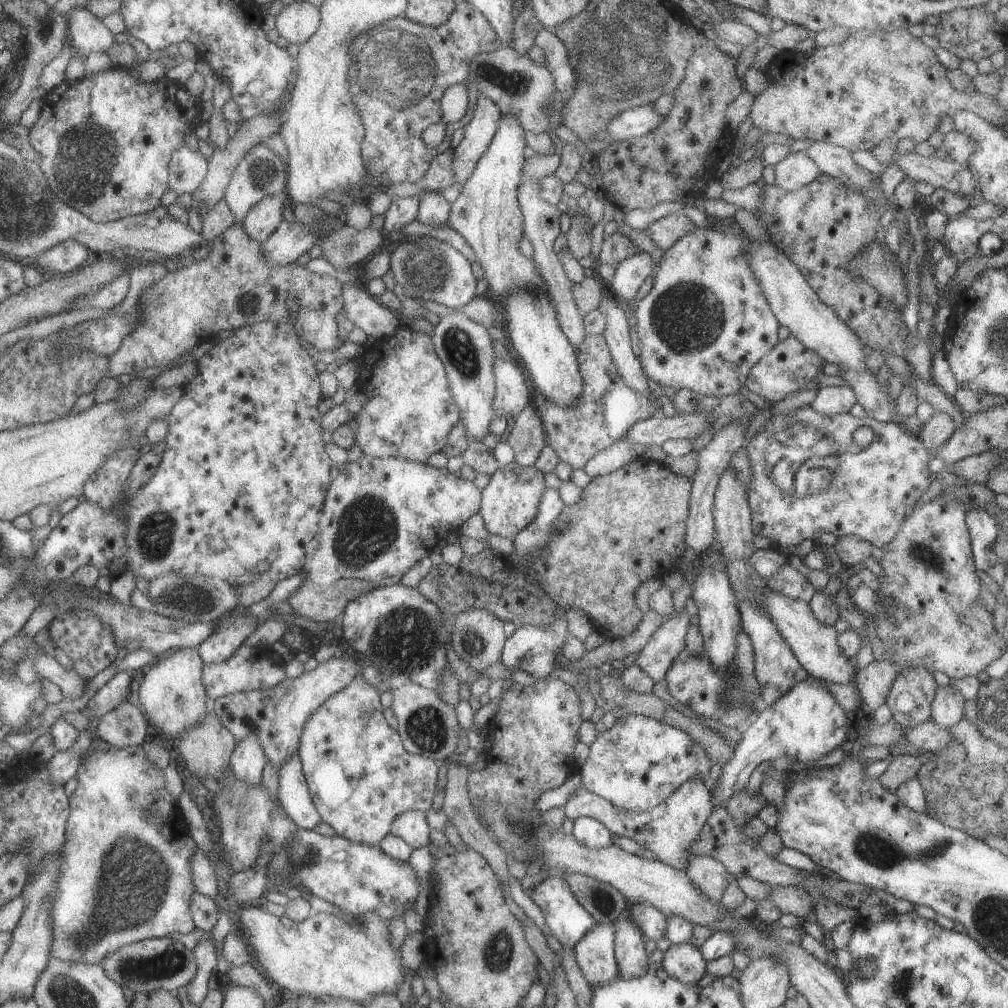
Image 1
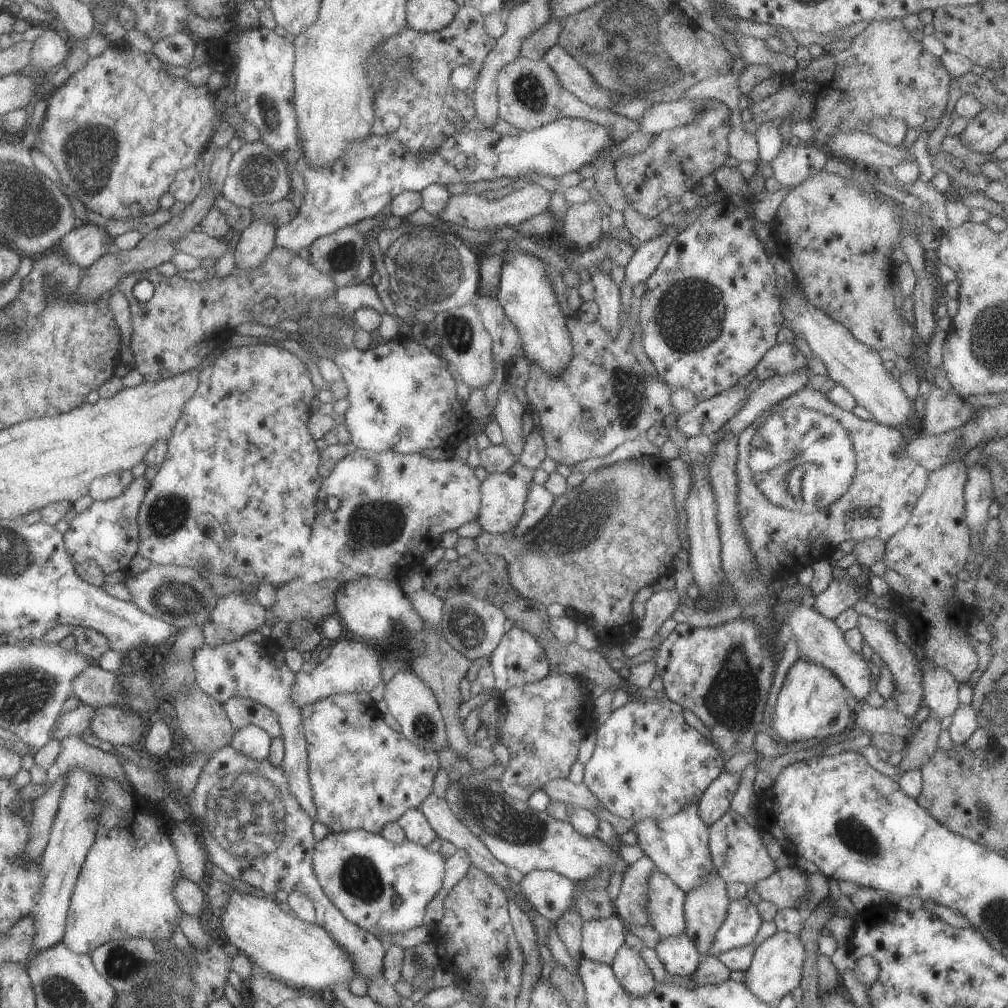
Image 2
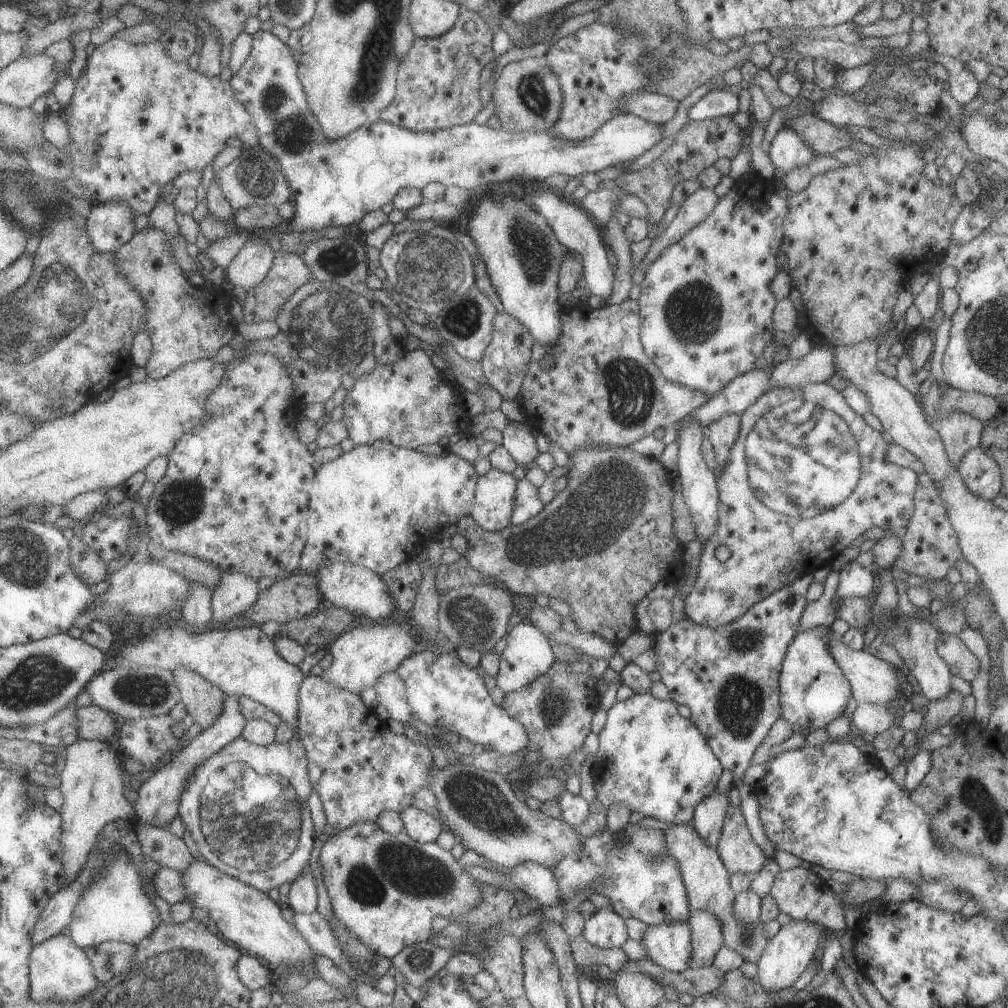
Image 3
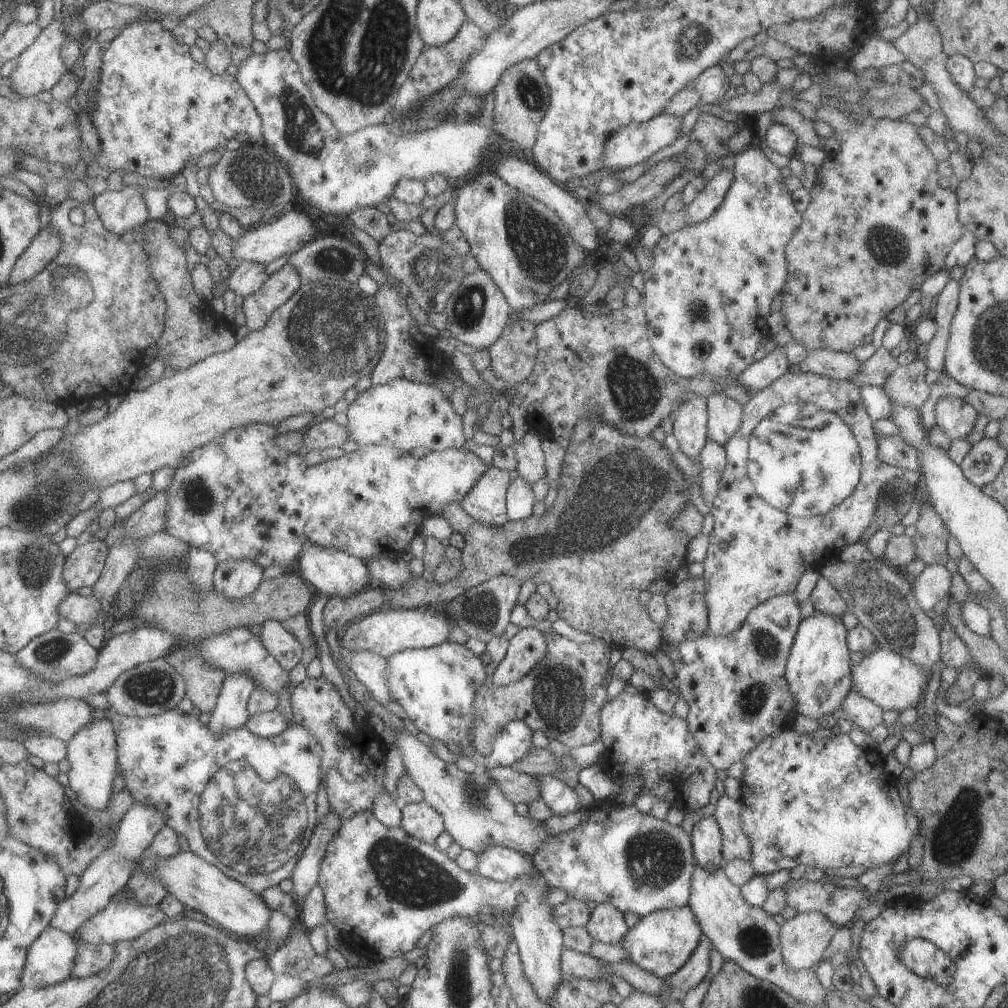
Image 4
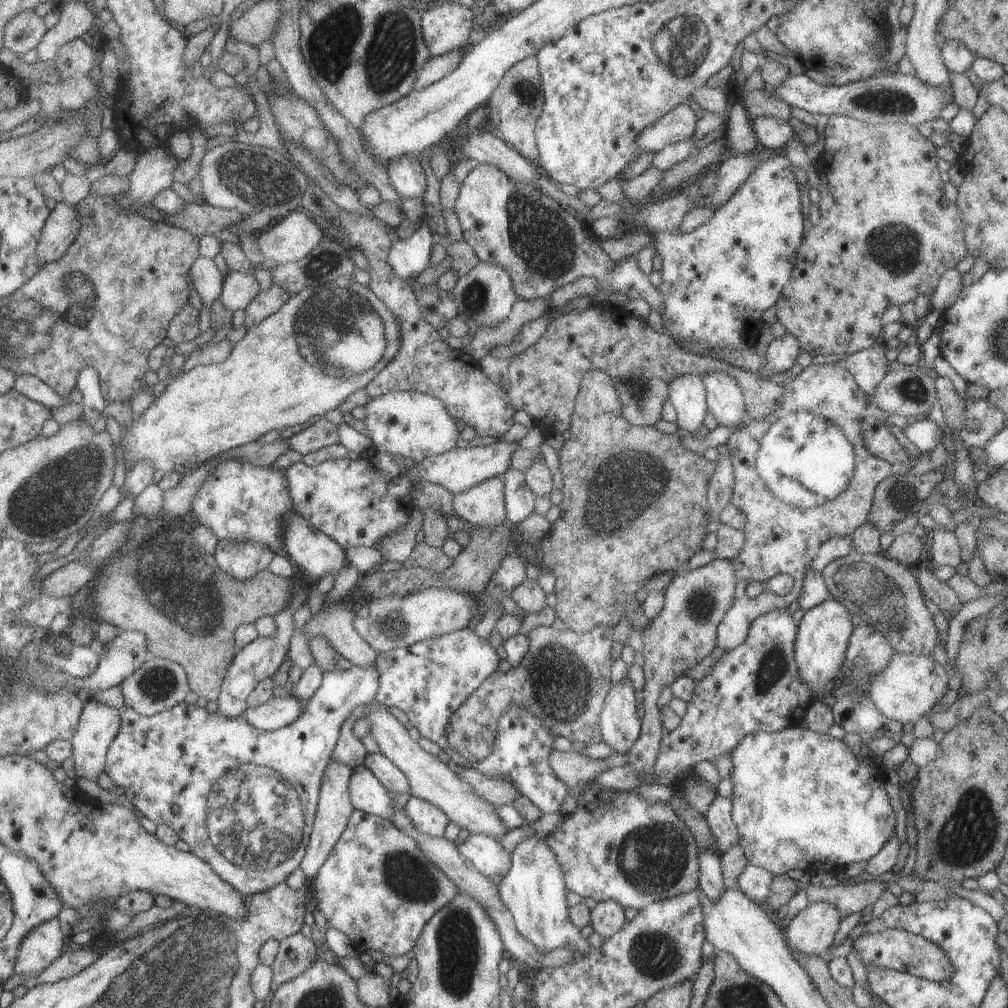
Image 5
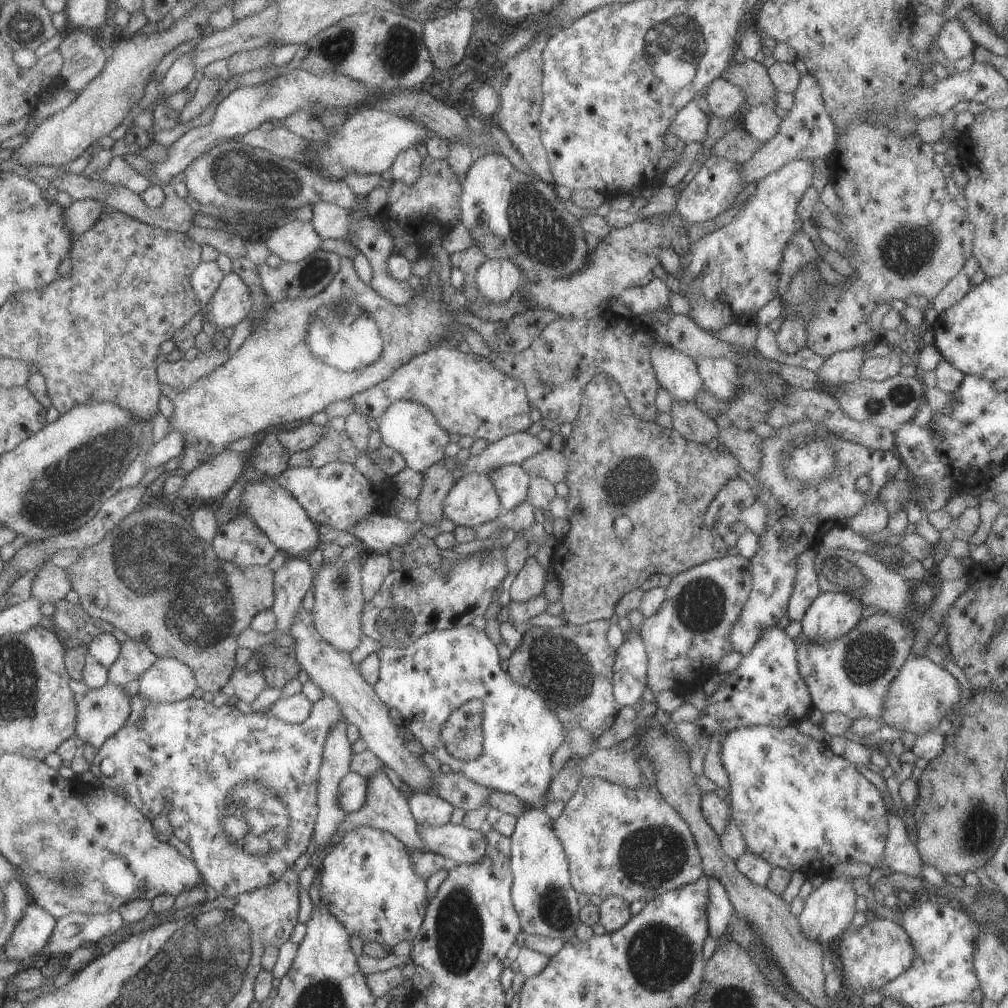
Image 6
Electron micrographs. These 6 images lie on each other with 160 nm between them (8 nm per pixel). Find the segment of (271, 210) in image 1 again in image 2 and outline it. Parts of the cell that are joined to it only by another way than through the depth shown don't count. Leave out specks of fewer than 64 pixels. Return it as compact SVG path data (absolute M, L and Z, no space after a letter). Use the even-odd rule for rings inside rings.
M253 219L239 236L233 254L234 266L243 270L253 270L261 266L261 260L265 260L275 247L275 234L276 229L271 222Z

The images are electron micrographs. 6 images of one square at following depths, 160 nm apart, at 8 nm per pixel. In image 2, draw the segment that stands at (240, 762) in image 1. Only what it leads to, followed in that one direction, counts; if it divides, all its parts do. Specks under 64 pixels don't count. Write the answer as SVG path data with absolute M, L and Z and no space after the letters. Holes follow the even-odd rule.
M254 725L236 729L229 745L233 750L251 758L251 760L265 760L270 752L269 734Z

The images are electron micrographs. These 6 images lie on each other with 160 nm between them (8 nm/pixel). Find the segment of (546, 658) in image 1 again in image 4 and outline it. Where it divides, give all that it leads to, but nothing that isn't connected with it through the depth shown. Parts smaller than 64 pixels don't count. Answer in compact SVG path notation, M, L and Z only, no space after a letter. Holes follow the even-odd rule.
M521 628L508 641L506 654L491 676L495 686L509 686L521 680L543 656L547 644L540 628Z

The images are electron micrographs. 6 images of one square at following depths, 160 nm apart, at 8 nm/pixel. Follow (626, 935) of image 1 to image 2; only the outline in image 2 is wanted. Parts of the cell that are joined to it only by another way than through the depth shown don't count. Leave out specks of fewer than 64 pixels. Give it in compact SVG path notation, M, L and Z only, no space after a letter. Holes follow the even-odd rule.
M621 944L610 965L619 986L631 996L645 996L653 992L655 981L639 951Z

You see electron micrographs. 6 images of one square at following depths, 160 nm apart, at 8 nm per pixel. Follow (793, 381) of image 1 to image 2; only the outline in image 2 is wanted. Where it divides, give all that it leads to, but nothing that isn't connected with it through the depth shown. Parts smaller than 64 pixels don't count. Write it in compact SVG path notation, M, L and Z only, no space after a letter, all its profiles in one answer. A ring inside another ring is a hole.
M775 344L759 363L753 368L754 378L759 382L774 375L785 376L789 372L797 372L801 368L808 368L805 358L794 344Z

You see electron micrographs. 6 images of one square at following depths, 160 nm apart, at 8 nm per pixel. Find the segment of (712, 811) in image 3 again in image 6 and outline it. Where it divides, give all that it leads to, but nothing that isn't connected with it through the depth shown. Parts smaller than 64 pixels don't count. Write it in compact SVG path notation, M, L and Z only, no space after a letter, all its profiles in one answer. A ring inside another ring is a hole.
M705 877L707 882L707 931L708 936L713 939L725 935L727 924L731 922L734 915L733 906L729 902L725 888L721 886L721 882L717 878Z

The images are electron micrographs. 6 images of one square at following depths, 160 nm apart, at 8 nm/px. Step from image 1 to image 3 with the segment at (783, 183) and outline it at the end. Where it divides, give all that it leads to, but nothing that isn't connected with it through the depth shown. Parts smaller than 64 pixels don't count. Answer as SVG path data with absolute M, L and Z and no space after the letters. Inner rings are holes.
M782 127L769 146L769 159L774 168L789 173L795 168L805 169L817 155L789 128Z

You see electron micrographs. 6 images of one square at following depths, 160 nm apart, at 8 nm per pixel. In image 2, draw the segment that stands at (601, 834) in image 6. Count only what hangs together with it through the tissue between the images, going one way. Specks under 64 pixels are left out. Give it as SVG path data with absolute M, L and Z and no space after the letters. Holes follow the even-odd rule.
M655 869L647 880L647 920L660 938L685 932L683 893L663 872Z

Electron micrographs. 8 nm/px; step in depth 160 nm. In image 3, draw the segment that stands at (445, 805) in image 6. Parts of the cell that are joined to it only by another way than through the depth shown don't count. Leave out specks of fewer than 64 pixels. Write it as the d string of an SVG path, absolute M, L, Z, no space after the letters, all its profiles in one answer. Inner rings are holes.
M406 807L399 813L404 831L411 840L419 843L433 843L439 833L443 831L441 824L429 816L427 812L414 808Z

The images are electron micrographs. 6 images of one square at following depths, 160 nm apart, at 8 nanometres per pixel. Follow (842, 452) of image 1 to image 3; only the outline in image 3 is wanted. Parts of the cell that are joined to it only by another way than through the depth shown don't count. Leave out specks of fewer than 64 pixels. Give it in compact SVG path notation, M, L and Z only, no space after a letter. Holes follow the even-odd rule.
M826 382L807 384L797 388L768 389L744 412L741 412L738 418L739 434L729 450L723 472L717 473L717 491L719 492L717 528L715 528L715 534L709 536L709 540L705 540L705 544L702 544L694 586L683 600L685 618L709 628L717 628L737 620L753 604L780 590L780 586L799 578L803 574L803 568L801 568L803 554L805 558L815 556L815 558L824 559L824 567L827 569L830 561L841 550L850 546L857 536L862 536L866 530L875 527L887 532L890 529L906 528L914 510L913 494L918 475L909 468L896 466L885 460L885 450L889 443L886 438L881 435L881 432L868 426L861 415L857 415L845 404L841 391L831 388ZM795 398L831 410L843 418L855 438L860 457L860 478L853 492L838 506L818 513L812 518L783 515L773 508L766 508L750 490L745 464L744 443L757 418ZM721 545L727 547L731 553L723 563L714 557L715 548ZM779 546L783 550L781 558L785 562L776 556L781 552ZM783 564L789 564L789 566L795 564L789 568L791 574L787 576L781 574L785 570Z

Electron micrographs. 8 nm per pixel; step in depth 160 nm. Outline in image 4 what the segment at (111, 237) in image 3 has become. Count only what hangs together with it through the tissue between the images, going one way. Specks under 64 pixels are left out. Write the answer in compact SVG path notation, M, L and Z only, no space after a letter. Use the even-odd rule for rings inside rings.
M124 186L116 192L105 189L105 192L92 199L95 212L105 232L121 236L149 220L141 196L143 191L144 189L139 186Z

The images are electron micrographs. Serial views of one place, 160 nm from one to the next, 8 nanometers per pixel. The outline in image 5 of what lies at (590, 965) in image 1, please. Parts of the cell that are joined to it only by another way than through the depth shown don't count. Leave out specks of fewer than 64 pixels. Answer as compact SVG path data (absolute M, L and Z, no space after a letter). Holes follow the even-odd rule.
M613 900L599 902L590 911L590 922L593 932L601 936L601 939L607 940L626 922L624 908Z

